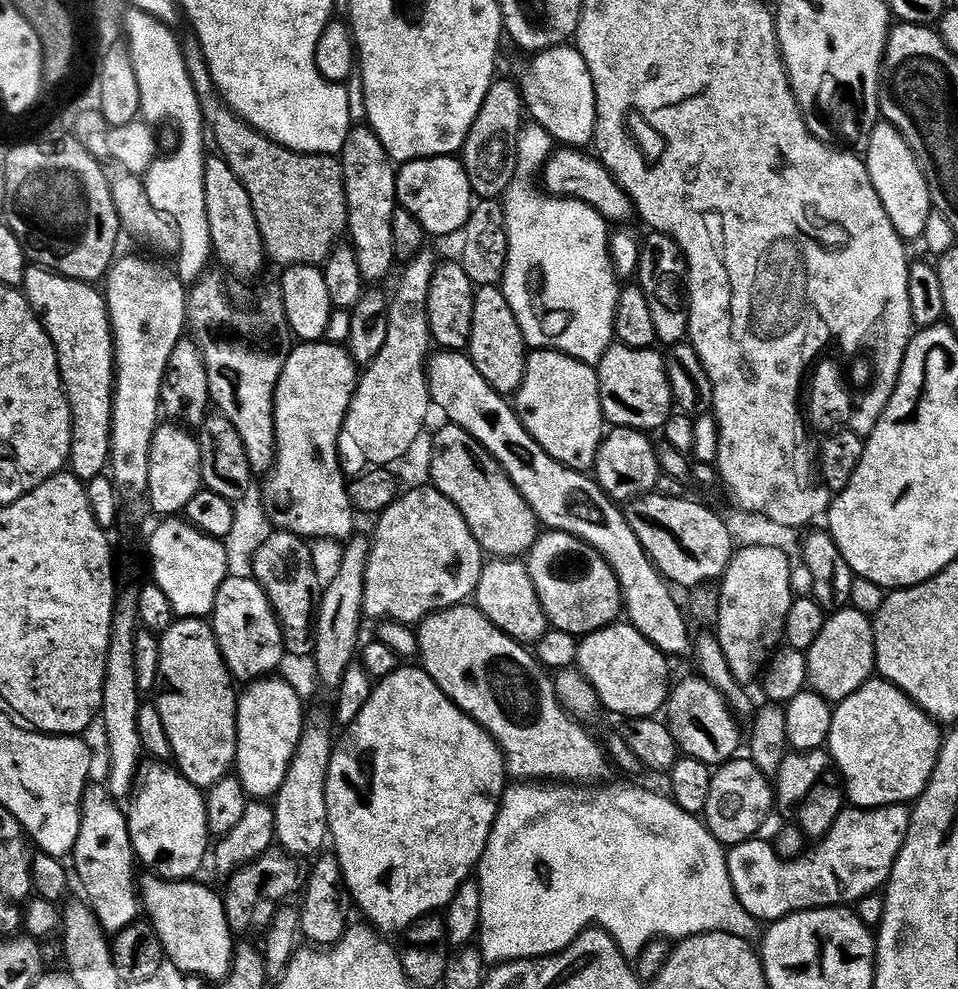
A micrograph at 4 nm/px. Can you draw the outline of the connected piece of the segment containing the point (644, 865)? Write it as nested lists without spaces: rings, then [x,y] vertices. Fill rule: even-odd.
[[[516,782],[513,788],[512,785],[505,787],[504,797],[500,799],[500,812],[496,815],[488,845],[484,847],[484,856],[478,865],[482,894],[478,947],[489,965],[499,966],[507,964],[509,960],[536,960],[539,956],[555,956],[593,926],[609,932],[621,952],[629,958],[635,958],[655,936],[687,938],[701,936],[703,932],[725,932],[749,942],[755,941],[758,921],[749,914],[746,906],[742,906],[730,882],[726,848],[712,836],[705,821],[699,815],[692,815],[680,808],[672,798],[659,796],[632,782],[624,783],[628,784],[577,786],[572,782]]]

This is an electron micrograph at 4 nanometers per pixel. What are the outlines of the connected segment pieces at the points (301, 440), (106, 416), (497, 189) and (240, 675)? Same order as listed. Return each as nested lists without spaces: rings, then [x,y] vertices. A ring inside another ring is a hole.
[[[327,342],[317,343],[297,343],[291,349],[285,368],[278,378],[275,396],[275,414],[276,414],[276,463],[274,471],[267,477],[268,485],[263,485],[262,493],[263,499],[266,503],[264,507],[264,515],[267,516],[277,529],[285,532],[293,532],[294,535],[301,538],[325,538],[327,540],[334,540],[344,542],[353,535],[352,530],[352,516],[354,517],[354,509],[348,498],[348,484],[346,483],[346,475],[340,466],[339,456],[339,434],[343,428],[344,419],[347,416],[347,411],[350,410],[352,396],[356,392],[358,381],[358,365],[353,360],[351,353],[347,347],[339,344],[329,344]]]
[[[29,267],[23,293],[40,317],[58,354],[60,377],[72,411],[71,475],[87,482],[105,475],[109,467],[114,395],[114,343],[112,321],[105,297],[91,284],[57,276],[47,268]]]
[[[495,79],[490,90],[486,90],[486,98],[478,110],[478,118],[474,118],[474,126],[470,126],[462,149],[462,161],[466,174],[469,175],[472,195],[480,200],[499,201],[507,193],[512,181],[517,179],[518,138],[520,137],[520,129],[526,124],[526,109],[520,95],[519,85],[515,81],[500,79]]]
[[[228,576],[217,590],[216,601],[210,615],[210,623],[220,652],[229,672],[237,681],[255,682],[267,677],[283,660],[284,635],[275,610],[270,606],[266,594],[258,581],[248,578]]]

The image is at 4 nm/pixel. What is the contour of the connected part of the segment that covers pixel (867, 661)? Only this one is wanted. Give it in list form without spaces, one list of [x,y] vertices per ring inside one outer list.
[[[851,606],[831,613],[822,626],[814,646],[808,651],[808,684],[811,691],[817,692],[829,702],[839,702],[854,694],[859,688],[873,679],[876,672],[876,647],[872,620]]]

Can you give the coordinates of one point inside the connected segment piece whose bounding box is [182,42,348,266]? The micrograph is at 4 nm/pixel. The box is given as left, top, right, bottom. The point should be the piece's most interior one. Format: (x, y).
(299, 201)

